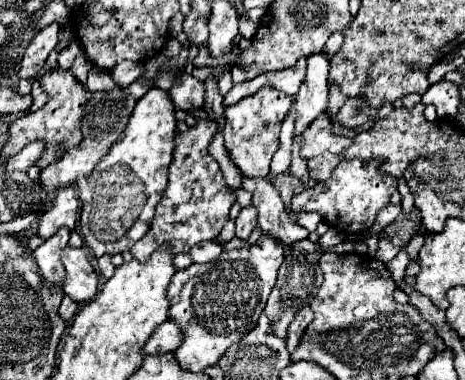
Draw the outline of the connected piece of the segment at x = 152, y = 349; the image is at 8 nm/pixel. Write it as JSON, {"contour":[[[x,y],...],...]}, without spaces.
{"contour":[[[165,321],[163,325],[159,325],[153,331],[153,335],[143,345],[141,353],[143,355],[165,355],[165,353],[173,353],[181,345],[181,339],[183,339],[181,329],[173,321]]]}

